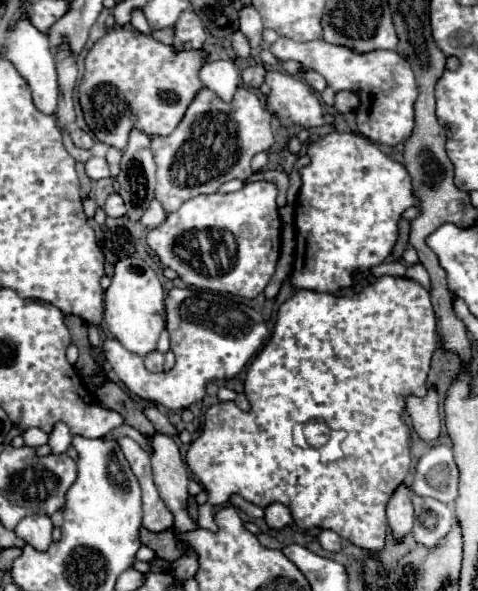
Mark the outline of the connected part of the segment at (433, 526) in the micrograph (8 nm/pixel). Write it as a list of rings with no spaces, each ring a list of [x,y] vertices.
[[[413,496],[413,506],[415,506],[413,526],[415,542],[433,548],[433,544],[439,544],[449,534],[449,528],[454,525],[453,510],[435,498],[423,496]]]

